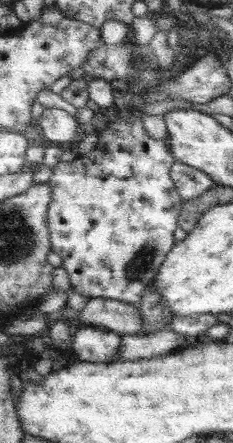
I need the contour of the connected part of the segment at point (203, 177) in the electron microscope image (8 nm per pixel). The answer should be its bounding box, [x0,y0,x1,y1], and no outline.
[171,162,216,201]

